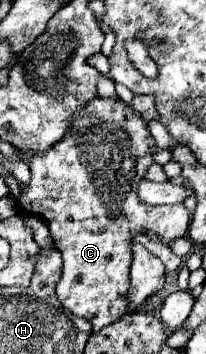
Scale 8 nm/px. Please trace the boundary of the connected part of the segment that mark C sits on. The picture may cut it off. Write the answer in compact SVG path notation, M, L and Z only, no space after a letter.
M94 97L72 119L72 129L66 139L60 139L50 151L42 155L22 155L16 149L20 161L30 167L28 185L20 187L16 201L18 215L40 217L50 227L50 235L64 257L62 279L56 285L58 301L76 317L84 317L92 323L94 333L102 327L122 319L128 313L128 271L132 263L132 239L138 233L154 231L162 243L172 243L186 235L190 225L190 211L183 203L175 205L146 205L138 199L138 183L154 163L156 143L148 131L148 123L134 113L130 105L118 97Z

